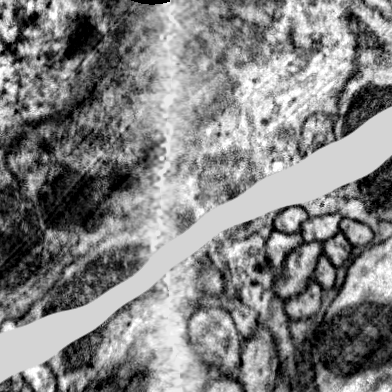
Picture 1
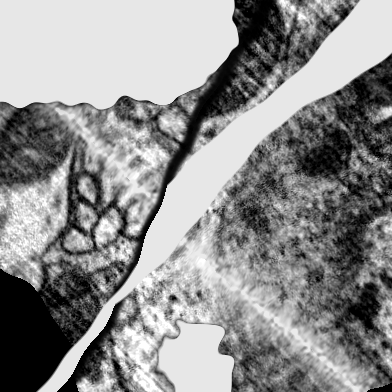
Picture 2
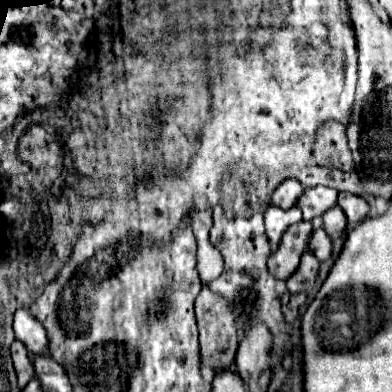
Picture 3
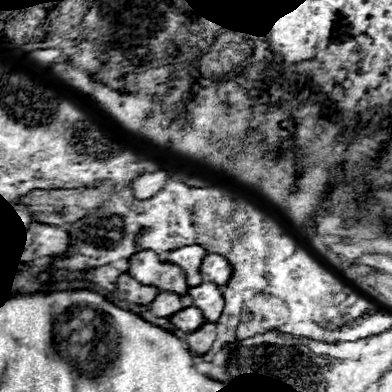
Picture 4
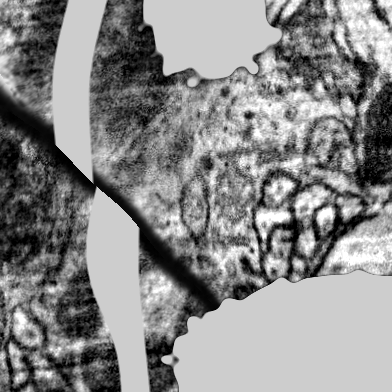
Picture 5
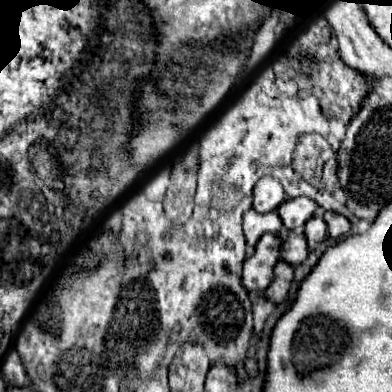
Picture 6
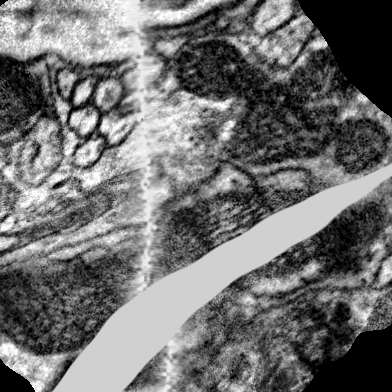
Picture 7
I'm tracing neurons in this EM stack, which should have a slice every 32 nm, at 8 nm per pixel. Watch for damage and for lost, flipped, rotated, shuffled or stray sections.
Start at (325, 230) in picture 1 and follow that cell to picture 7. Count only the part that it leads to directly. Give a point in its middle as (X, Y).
(86, 120)

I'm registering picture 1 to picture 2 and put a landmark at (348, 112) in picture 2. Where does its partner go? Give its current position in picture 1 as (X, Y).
(33, 238)

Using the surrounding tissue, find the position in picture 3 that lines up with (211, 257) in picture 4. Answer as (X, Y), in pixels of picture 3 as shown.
(274, 197)

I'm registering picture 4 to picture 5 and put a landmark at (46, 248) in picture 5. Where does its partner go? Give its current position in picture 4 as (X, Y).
(125, 62)

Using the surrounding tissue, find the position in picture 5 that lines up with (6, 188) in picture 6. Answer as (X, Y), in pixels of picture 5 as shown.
(8, 167)

